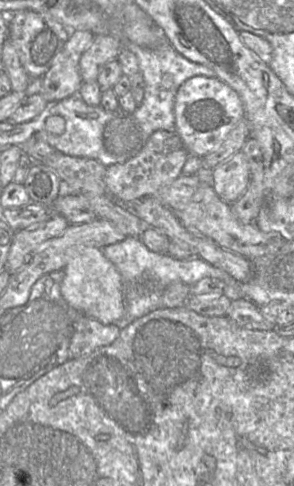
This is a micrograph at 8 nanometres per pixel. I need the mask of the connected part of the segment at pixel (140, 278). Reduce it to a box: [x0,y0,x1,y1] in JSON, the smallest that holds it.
[101,236,242,329]

